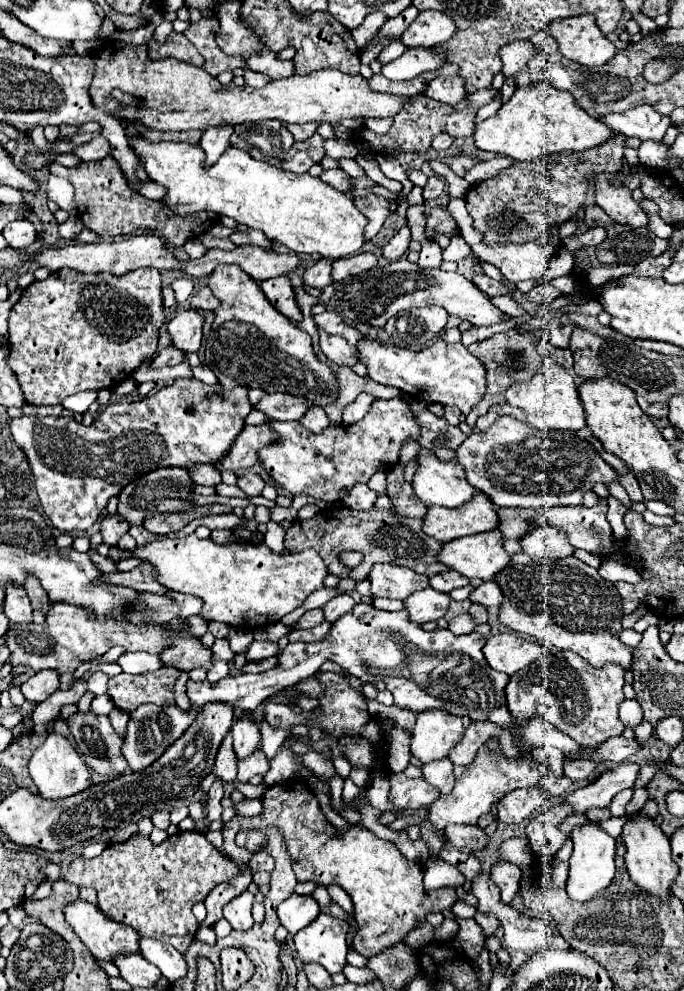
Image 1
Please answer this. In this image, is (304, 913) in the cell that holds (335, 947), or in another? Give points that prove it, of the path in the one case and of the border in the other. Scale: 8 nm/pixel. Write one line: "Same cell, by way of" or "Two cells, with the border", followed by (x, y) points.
Two cells, with the border (294, 935), (297, 934), (299, 930), (305, 928), (305, 926), (311, 924), (311, 922), (313, 922), (313, 920), (315, 920), (315, 918), (320, 913)

